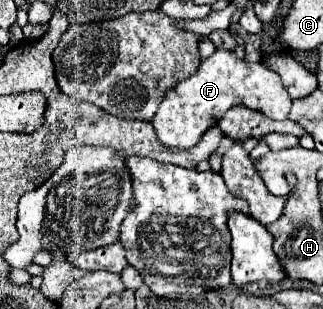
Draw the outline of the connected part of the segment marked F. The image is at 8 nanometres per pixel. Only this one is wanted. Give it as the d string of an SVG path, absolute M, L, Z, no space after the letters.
M220 48L200 64L198 72L192 78L178 82L178 86L174 86L174 90L166 94L152 124L164 146L190 148L202 138L208 128L216 126L222 114L232 106L246 106L258 110L272 120L288 120L290 104L292 98L282 86L278 74L274 74L262 62L244 62L238 60L236 54Z

